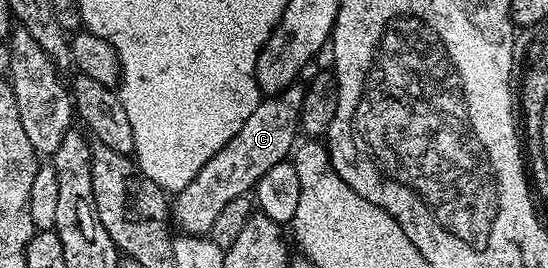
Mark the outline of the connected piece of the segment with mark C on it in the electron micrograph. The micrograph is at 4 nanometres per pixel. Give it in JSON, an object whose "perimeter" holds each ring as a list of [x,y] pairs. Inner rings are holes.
{"perimeter":[[[296,84],[285,88],[277,96],[267,96],[260,100],[253,114],[249,116],[249,120],[245,120],[245,124],[241,124],[241,132],[237,132],[237,136],[233,136],[233,140],[229,140],[229,144],[221,147],[207,161],[205,168],[201,168],[201,172],[197,172],[197,176],[193,176],[193,180],[189,180],[189,184],[185,184],[185,188],[177,191],[170,203],[169,214],[174,221],[175,218],[179,221],[180,231],[186,232],[188,235],[210,235],[211,225],[217,220],[217,216],[221,216],[221,211],[225,209],[225,204],[229,204],[229,200],[237,200],[250,195],[269,168],[288,161],[289,155],[297,145],[295,134],[300,133],[299,110],[302,108],[304,91],[302,85]]]}

